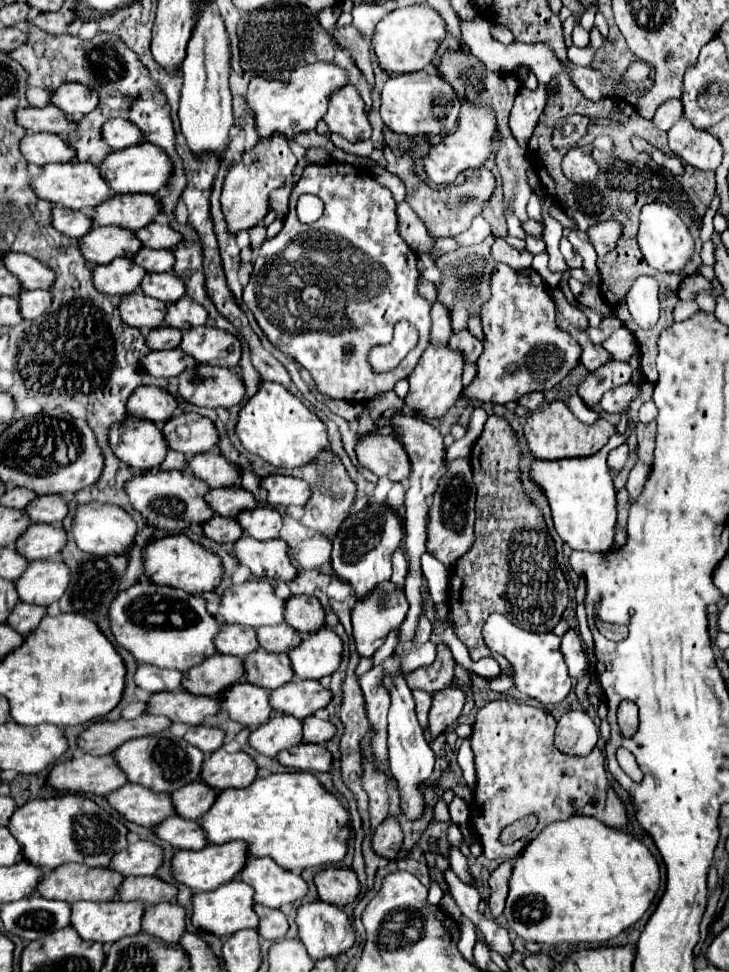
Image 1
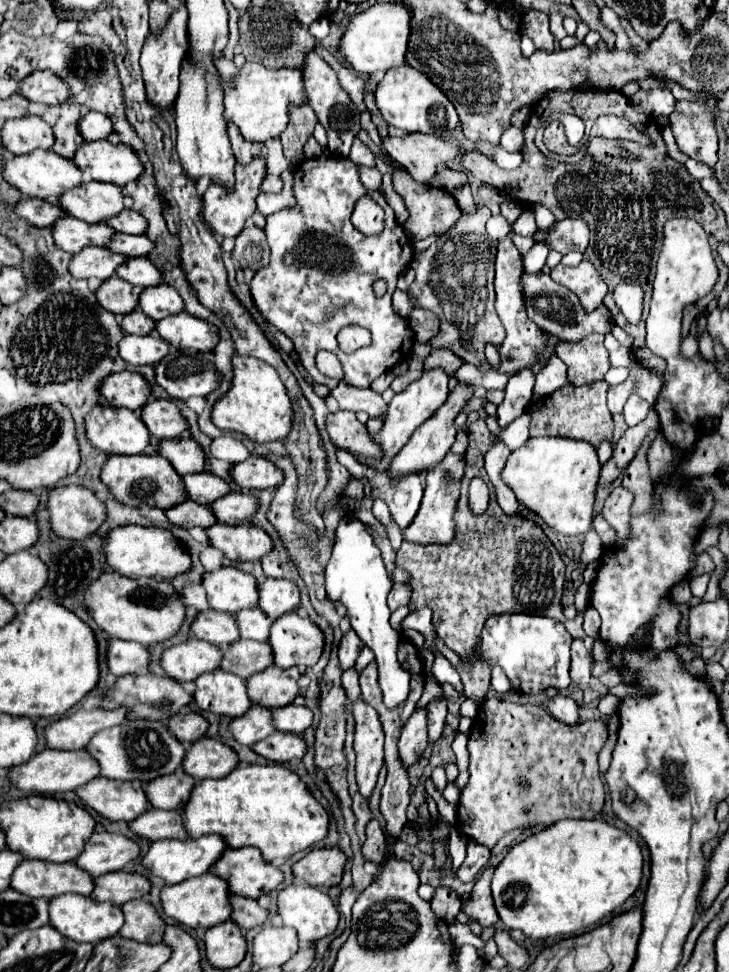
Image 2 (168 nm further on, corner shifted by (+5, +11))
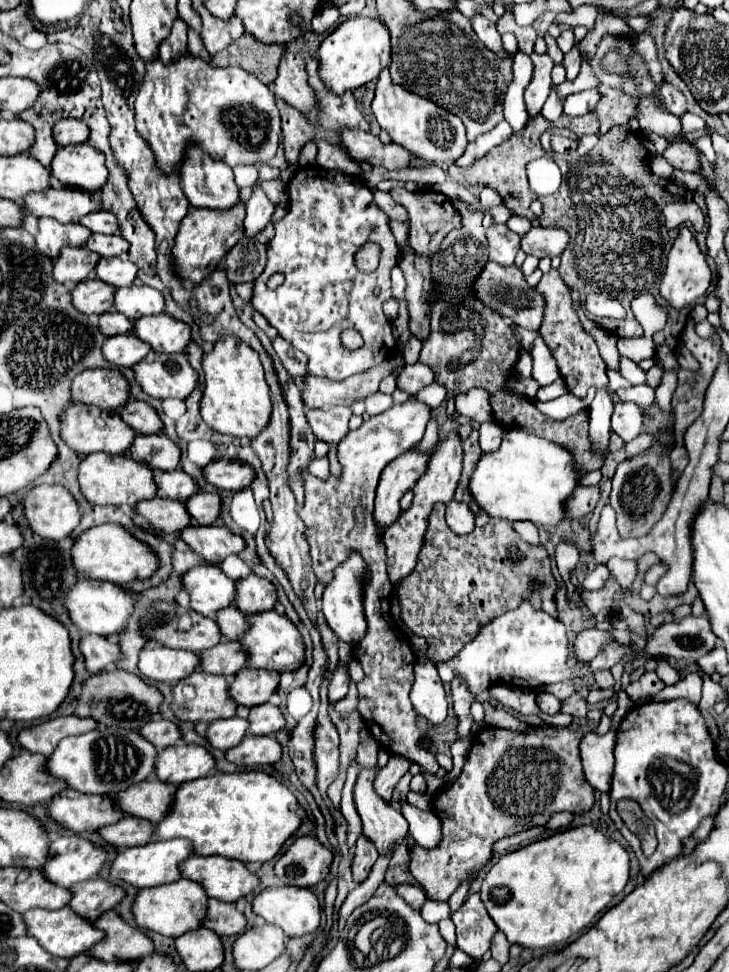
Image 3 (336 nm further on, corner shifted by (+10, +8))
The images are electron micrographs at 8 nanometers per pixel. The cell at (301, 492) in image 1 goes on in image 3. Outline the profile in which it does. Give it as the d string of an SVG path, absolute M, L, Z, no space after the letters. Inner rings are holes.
M217 459L203 467L203 473L211 485L227 491L247 489L255 481L253 467L247 463L239 463L235 459Z

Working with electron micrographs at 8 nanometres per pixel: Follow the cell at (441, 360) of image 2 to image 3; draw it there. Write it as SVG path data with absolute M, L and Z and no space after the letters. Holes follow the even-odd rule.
M419 361L413 365L405 365L405 369L401 371L401 375L397 379L397 387L407 391L409 395L415 395L417 391L421 391L423 387L427 387L431 383L435 383L433 369Z

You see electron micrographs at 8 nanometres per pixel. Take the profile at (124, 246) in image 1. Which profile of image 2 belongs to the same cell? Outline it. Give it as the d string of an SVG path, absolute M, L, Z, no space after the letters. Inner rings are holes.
M74 216L58 218L52 226L56 246L70 254L80 252L84 246L106 246L112 234L114 230L106 224L84 224Z

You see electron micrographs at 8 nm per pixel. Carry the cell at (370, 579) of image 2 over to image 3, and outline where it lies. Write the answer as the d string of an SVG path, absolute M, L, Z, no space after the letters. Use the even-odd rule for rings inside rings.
M351 551L351 555L347 557L347 561L343 561L341 565L335 567L333 573L333 581L325 587L323 591L323 615L329 623L329 627L351 647L355 647L359 643L359 639L363 639L363 635L367 633L367 619L365 619L365 609L363 609L363 593L365 593L365 581L369 577L369 567L367 561L363 559L363 555L359 551Z

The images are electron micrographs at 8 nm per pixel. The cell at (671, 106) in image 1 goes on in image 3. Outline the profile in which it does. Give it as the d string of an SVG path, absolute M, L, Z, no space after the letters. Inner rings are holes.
M661 154L652 157L651 172L664 179L669 179L673 172L673 167Z

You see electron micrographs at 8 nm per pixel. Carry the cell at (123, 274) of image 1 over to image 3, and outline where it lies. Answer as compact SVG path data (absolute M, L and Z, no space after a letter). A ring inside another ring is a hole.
M65 247L53 267L53 277L59 283L81 283L95 271L99 259L101 255L95 255L85 247Z

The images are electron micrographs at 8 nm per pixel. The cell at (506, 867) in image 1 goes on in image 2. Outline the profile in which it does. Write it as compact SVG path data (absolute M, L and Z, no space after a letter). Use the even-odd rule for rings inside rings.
M486 868L478 876L478 880L476 880L472 892L470 892L468 902L462 904L462 912L470 920L478 922L482 928L494 928L496 922L498 922L498 912L494 908L494 900L492 900L492 894L490 894L492 872L494 872L494 868Z

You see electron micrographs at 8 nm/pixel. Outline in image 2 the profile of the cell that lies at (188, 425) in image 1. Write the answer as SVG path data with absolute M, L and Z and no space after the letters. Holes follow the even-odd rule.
M150 398L148 404L140 410L140 418L144 420L150 434L158 440L176 438L188 430L186 420L182 418L180 410L170 400Z

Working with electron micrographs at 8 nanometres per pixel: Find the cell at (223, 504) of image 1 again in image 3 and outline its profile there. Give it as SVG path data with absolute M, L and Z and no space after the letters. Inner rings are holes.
M181 469L175 471L155 471L155 483L159 483L159 497L187 501L195 493L199 493L199 485L193 481L191 475L187 475Z

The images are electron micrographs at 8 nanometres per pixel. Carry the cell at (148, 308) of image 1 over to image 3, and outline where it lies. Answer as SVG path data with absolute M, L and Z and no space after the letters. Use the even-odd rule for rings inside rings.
M85 279L73 289L73 303L85 315L103 315L111 311L115 301L115 287L99 279Z

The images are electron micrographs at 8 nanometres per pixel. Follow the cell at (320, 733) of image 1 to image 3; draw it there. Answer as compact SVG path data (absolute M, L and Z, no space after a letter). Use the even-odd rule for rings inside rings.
M263 703L263 705L251 707L249 723L251 723L247 729L249 735L271 735L281 727L285 727L285 717L277 705Z

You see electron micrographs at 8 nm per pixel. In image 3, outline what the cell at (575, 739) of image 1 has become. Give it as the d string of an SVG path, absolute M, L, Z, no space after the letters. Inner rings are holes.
M539 693L537 705L539 705L541 713L547 713L547 715L557 715L561 711L561 701L551 693Z

